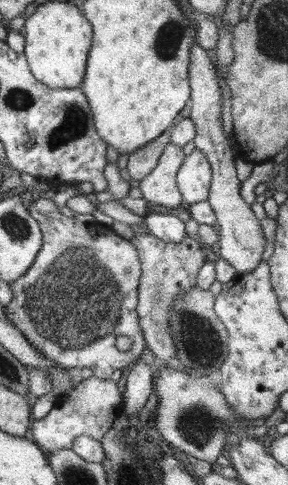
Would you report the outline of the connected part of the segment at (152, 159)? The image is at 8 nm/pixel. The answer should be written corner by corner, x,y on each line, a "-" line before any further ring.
168,129
156,139
149,141
144,147
125,156
122,160
122,166
127,167
134,183
140,182
156,167
159,157
170,142
171,131

